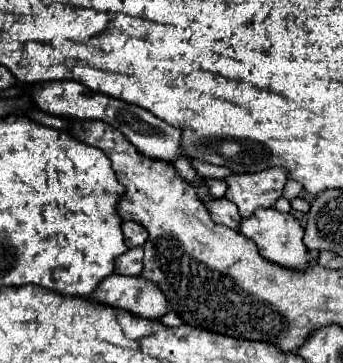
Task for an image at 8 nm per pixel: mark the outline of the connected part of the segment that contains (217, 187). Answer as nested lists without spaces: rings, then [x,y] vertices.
[[[207,179],[205,183],[207,183],[209,193],[213,197],[225,197],[225,193],[227,193],[227,181],[225,179]]]

